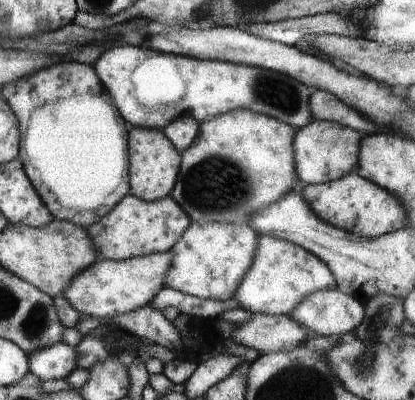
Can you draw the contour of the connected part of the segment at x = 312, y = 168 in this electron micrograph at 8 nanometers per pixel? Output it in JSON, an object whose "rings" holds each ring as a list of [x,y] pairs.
{"rings":[[[313,120],[301,129],[297,129],[292,146],[294,146],[296,174],[301,185],[333,181],[354,171],[358,164],[360,141],[363,136],[368,134],[334,121]]]}

